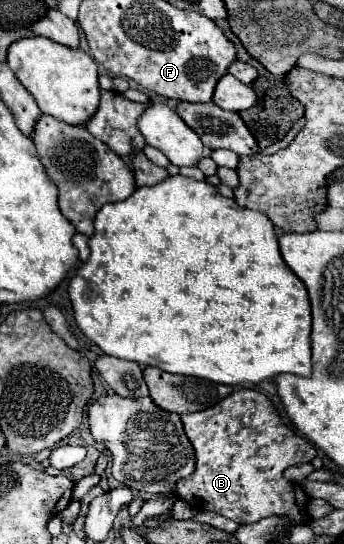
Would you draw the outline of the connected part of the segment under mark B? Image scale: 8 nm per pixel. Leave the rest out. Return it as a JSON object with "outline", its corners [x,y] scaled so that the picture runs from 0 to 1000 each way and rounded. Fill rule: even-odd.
{"outline":[[[692,717],[663,732],[640,735],[628,746],[558,757],[529,765],[535,790],[570,827],[570,864],[558,875],[535,879],[512,893],[512,912],[558,926],[570,938],[616,938],[657,952],[686,956],[692,963],[733,963],[782,949],[837,949],[866,963],[895,960],[895,912],[872,897],[872,890],[849,890],[826,882],[826,864],[849,853],[907,849],[919,838],[919,824],[884,801],[860,798],[802,757],[797,743],[779,728],[744,717]]]}

